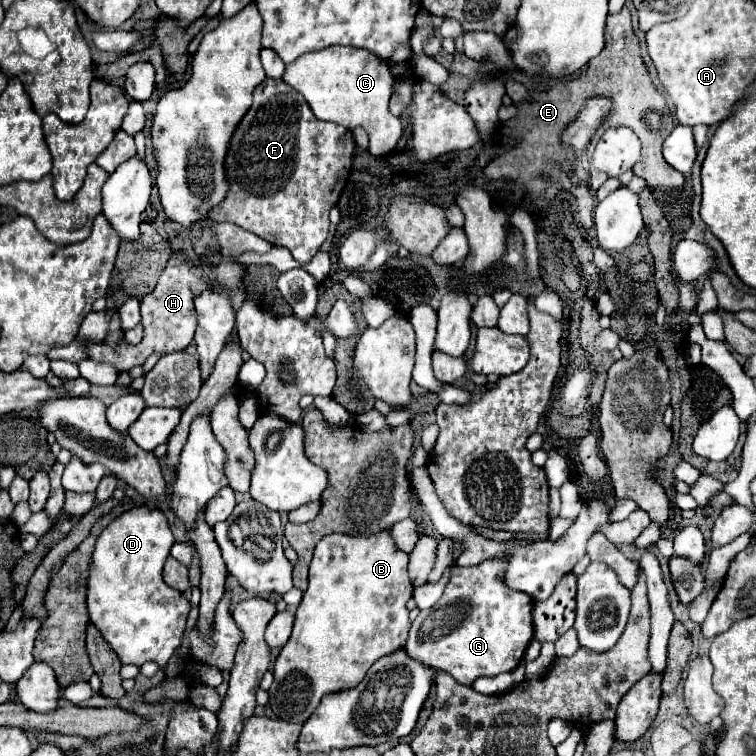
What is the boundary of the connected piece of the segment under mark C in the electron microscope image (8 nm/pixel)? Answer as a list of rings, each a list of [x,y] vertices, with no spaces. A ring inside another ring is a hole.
[[[332,46],[320,52],[304,54],[287,65],[283,80],[292,88],[302,90],[318,120],[334,122],[348,130],[362,126],[370,136],[368,150],[372,156],[390,154],[402,138],[402,120],[388,112],[394,76],[388,70],[388,62],[376,58],[376,54],[368,50]]]

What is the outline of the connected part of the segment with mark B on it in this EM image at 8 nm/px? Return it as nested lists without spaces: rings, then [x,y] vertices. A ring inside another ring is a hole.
[[[390,530],[370,536],[328,534],[316,544],[310,564],[310,584],[296,610],[292,636],[276,658],[274,682],[268,690],[270,708],[278,718],[304,724],[324,694],[356,686],[380,656],[404,646],[410,630],[406,602],[412,598],[406,566],[408,554],[394,544]]]

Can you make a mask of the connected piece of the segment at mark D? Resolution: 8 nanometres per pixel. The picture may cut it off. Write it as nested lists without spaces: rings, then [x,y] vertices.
[[[136,506],[114,518],[98,536],[88,572],[88,614],[122,664],[156,662],[166,670],[182,642],[190,602],[162,580],[162,566],[174,544],[172,530],[160,510]]]

